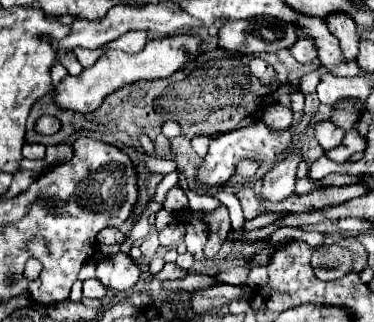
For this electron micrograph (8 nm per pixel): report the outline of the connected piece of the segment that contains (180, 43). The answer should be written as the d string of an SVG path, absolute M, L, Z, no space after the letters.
M166 36L162 40L152 40L144 46L138 54L126 54L118 50L108 50L102 54L94 66L84 68L78 76L66 76L60 84L54 88L54 104L60 110L72 110L80 114L94 112L108 94L122 88L124 84L132 84L138 80L154 80L154 78L166 78L172 76L178 68L182 68L186 62L194 58L198 52L202 40L200 36Z

